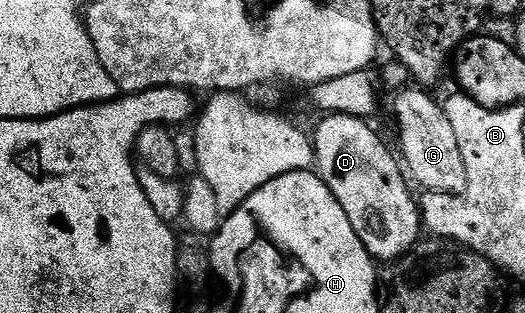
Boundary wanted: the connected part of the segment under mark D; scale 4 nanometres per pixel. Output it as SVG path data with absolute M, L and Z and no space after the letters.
M331 114L325 115L323 119L324 121L316 128L316 136L314 132L315 171L320 179L326 182L334 198L338 198L342 210L346 210L350 218L350 226L354 226L358 238L362 238L369 254L377 261L399 261L404 253L409 252L418 243L422 236L420 206L417 197L415 195L412 197L412 192L408 189L409 181L402 171L401 161L397 159L394 152L394 157L392 157L391 150L380 141L379 134L371 128L368 120L360 120L356 116Z

